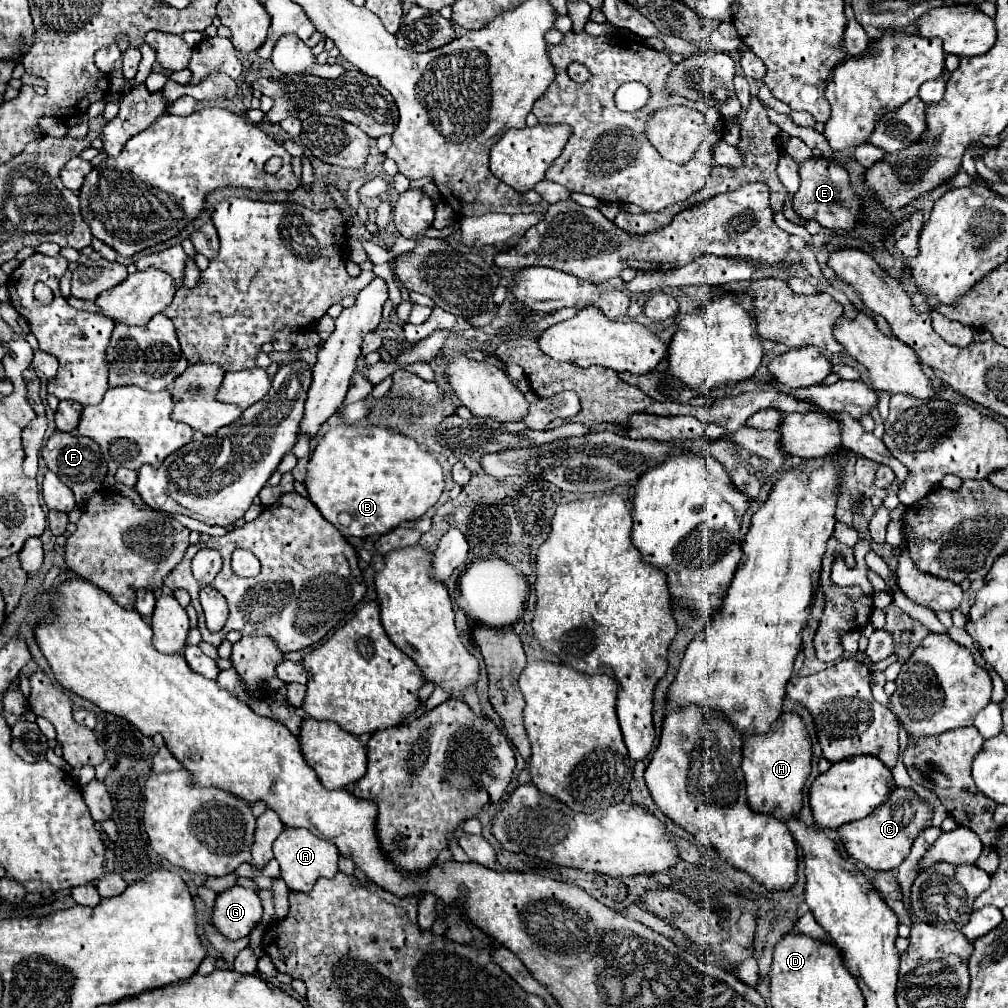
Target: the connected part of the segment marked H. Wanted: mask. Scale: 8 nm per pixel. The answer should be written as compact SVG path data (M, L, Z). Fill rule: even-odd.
M782 714L766 736L756 734L746 738L742 754L742 772L746 778L746 794L752 810L760 814L772 814L782 822L798 816L802 810L802 788L810 776L812 760L810 738L802 718L796 714Z

